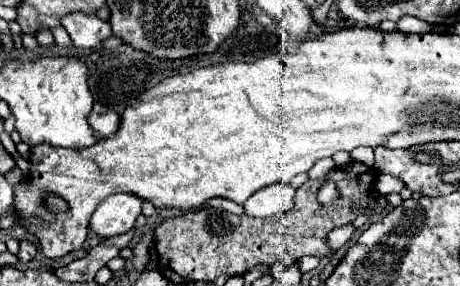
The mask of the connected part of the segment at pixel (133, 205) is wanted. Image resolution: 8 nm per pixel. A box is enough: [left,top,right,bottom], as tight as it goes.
[90,193,142,237]

